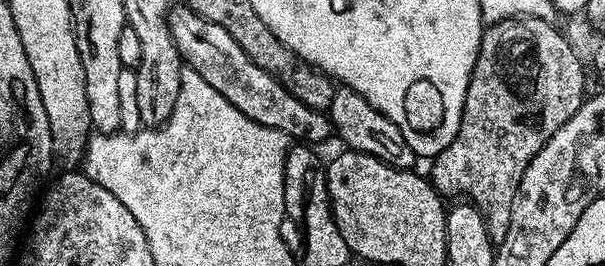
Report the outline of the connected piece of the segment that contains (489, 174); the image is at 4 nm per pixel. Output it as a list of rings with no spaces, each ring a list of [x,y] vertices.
[[[512,17],[494,21],[481,34],[481,46],[471,71],[467,95],[463,103],[461,126],[451,143],[439,156],[432,158],[431,184],[438,193],[466,193],[468,200],[477,206],[487,223],[487,231],[494,246],[503,243],[511,227],[513,201],[517,188],[535,155],[579,111],[587,96],[585,69],[568,36],[556,29],[553,21],[534,17]]]

